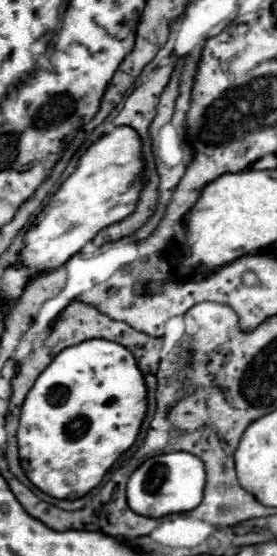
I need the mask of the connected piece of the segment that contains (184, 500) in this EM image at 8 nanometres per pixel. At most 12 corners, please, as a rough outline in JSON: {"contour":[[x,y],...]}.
{"contour":[[186,451],[146,459],[128,507],[152,519],[204,495],[204,463]]}

